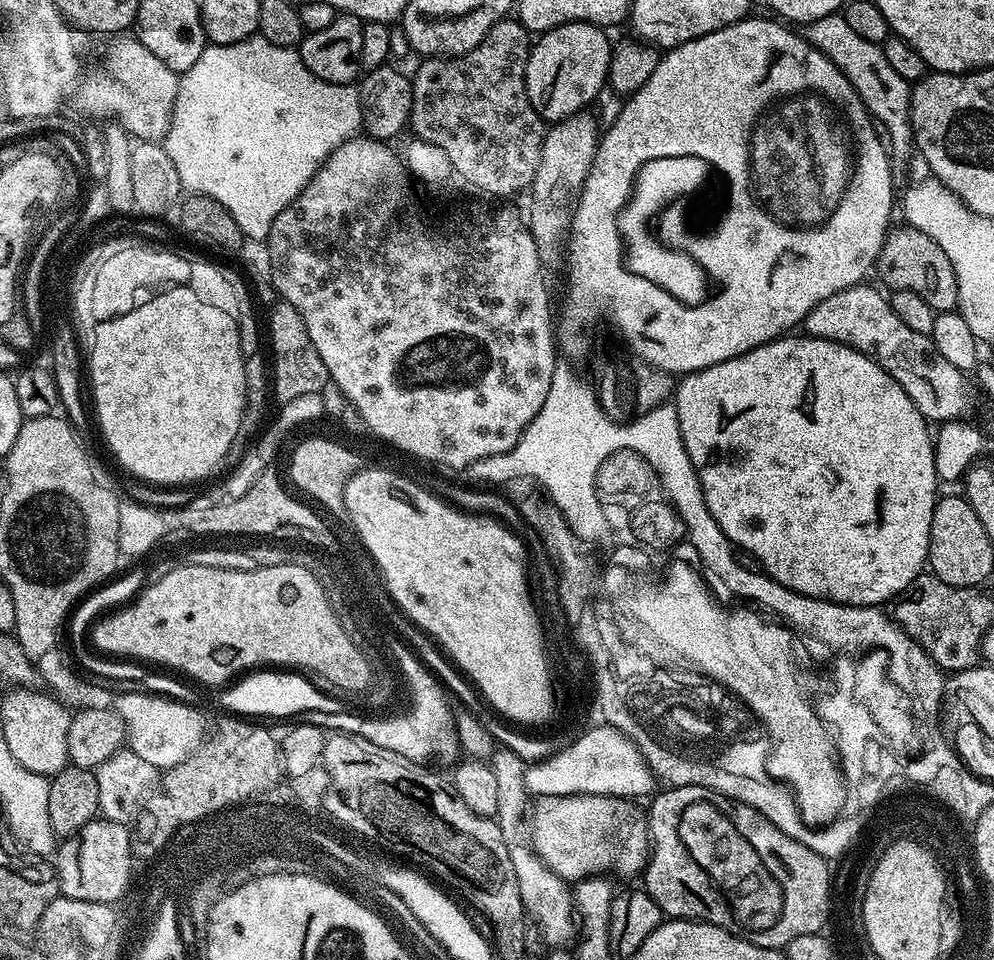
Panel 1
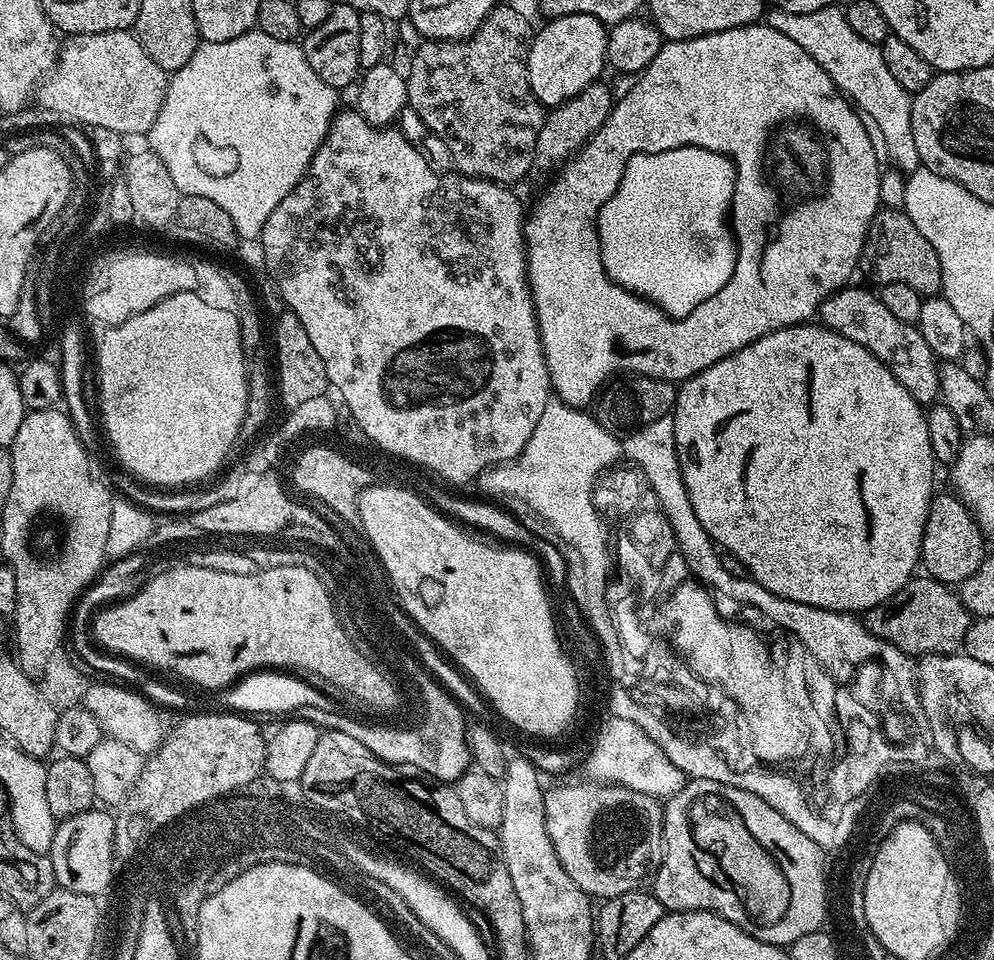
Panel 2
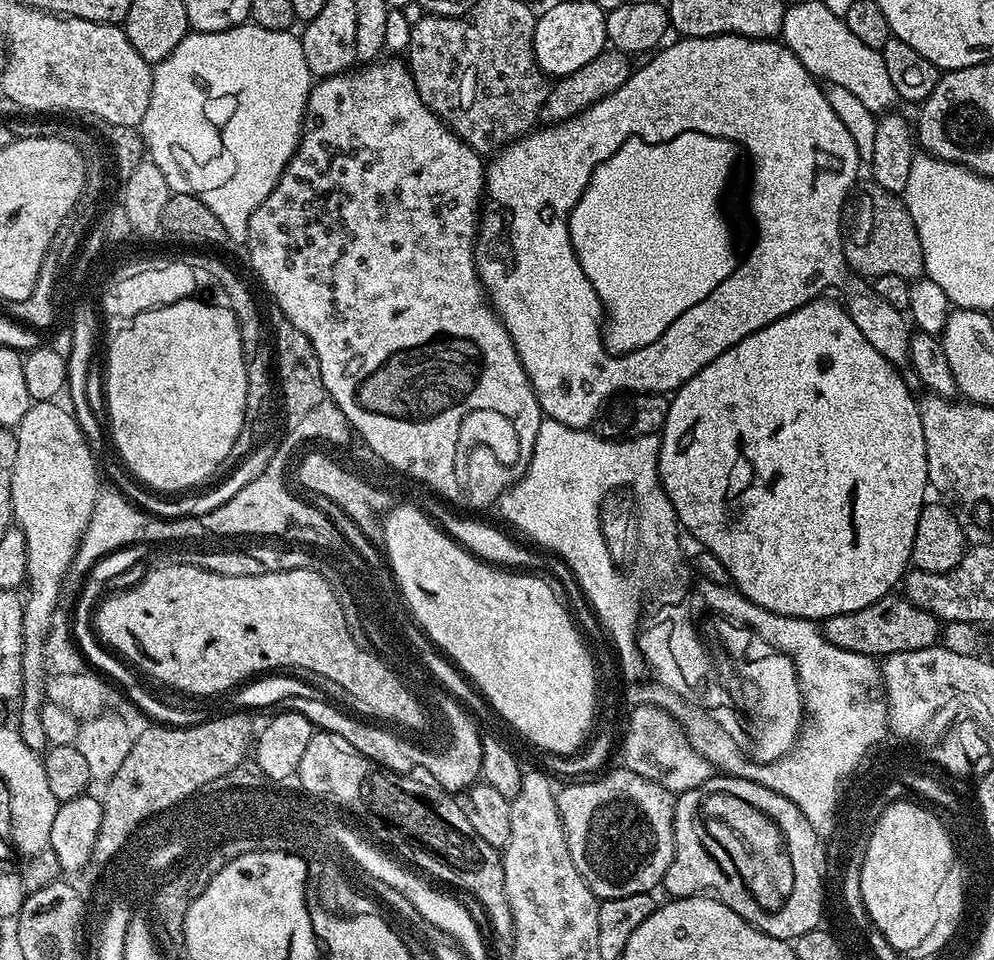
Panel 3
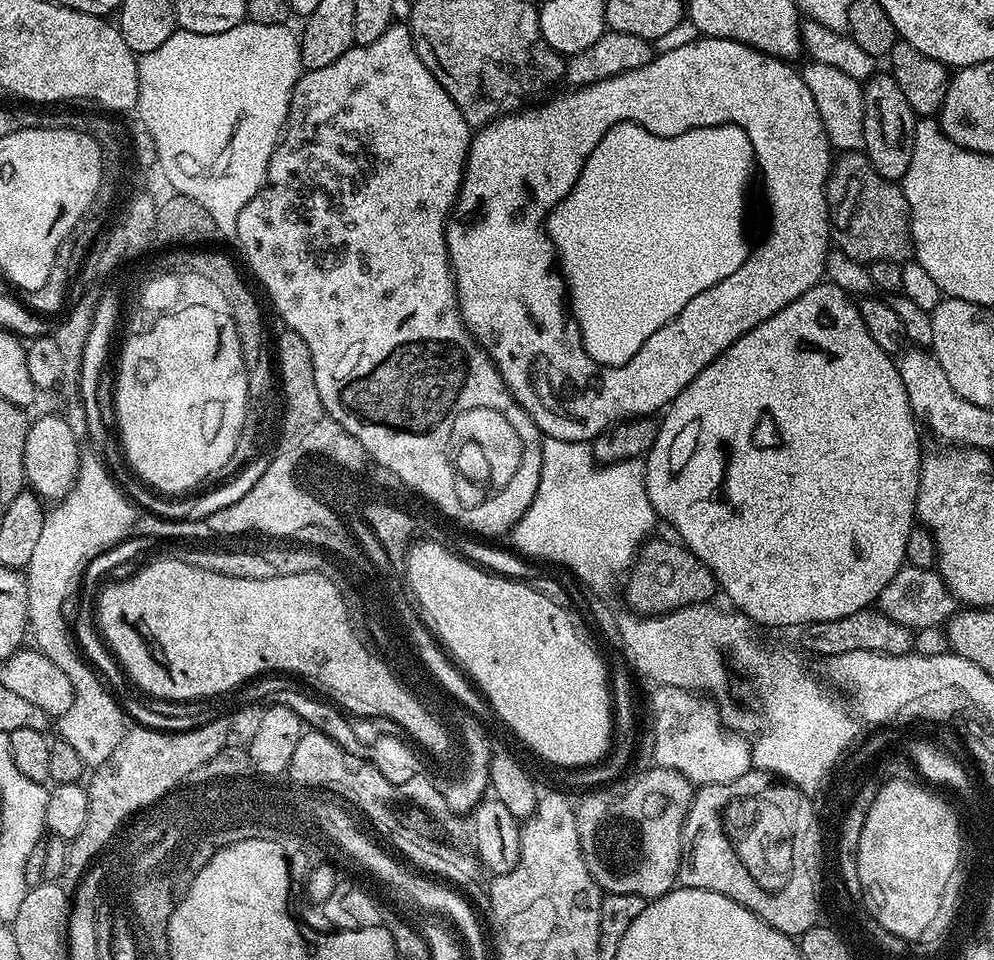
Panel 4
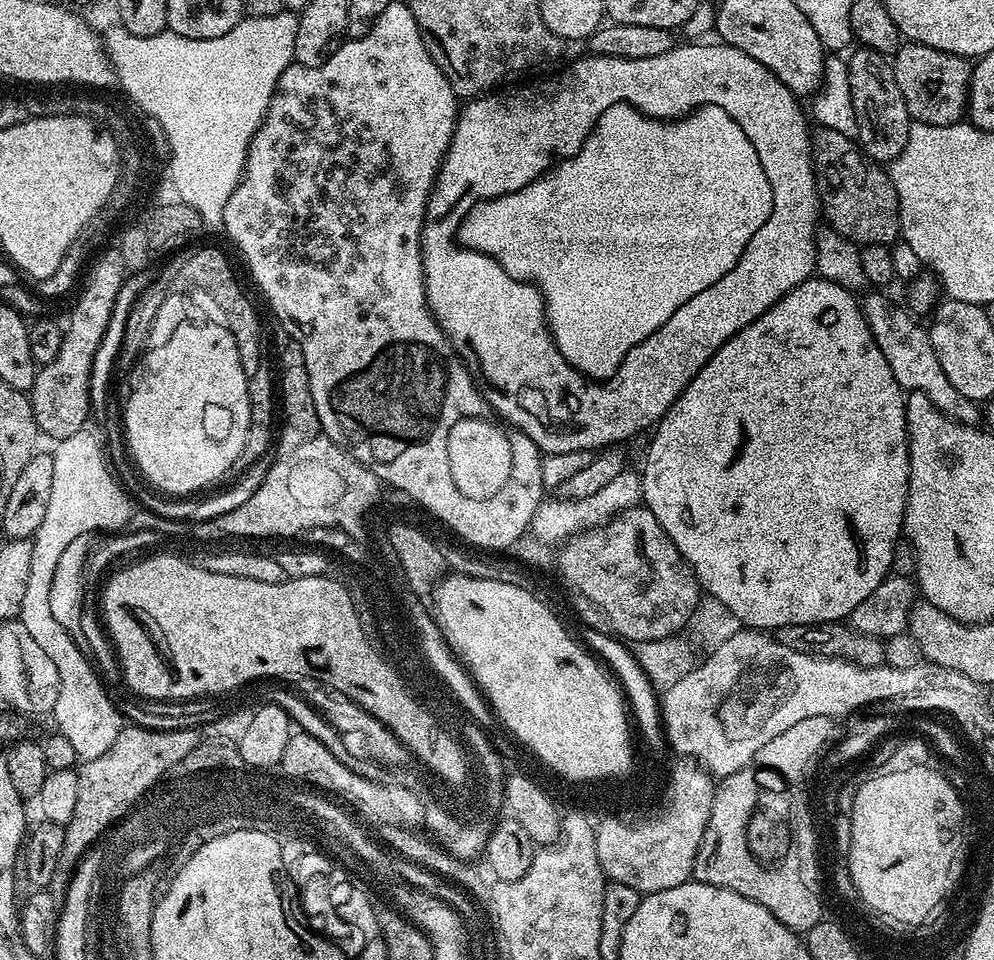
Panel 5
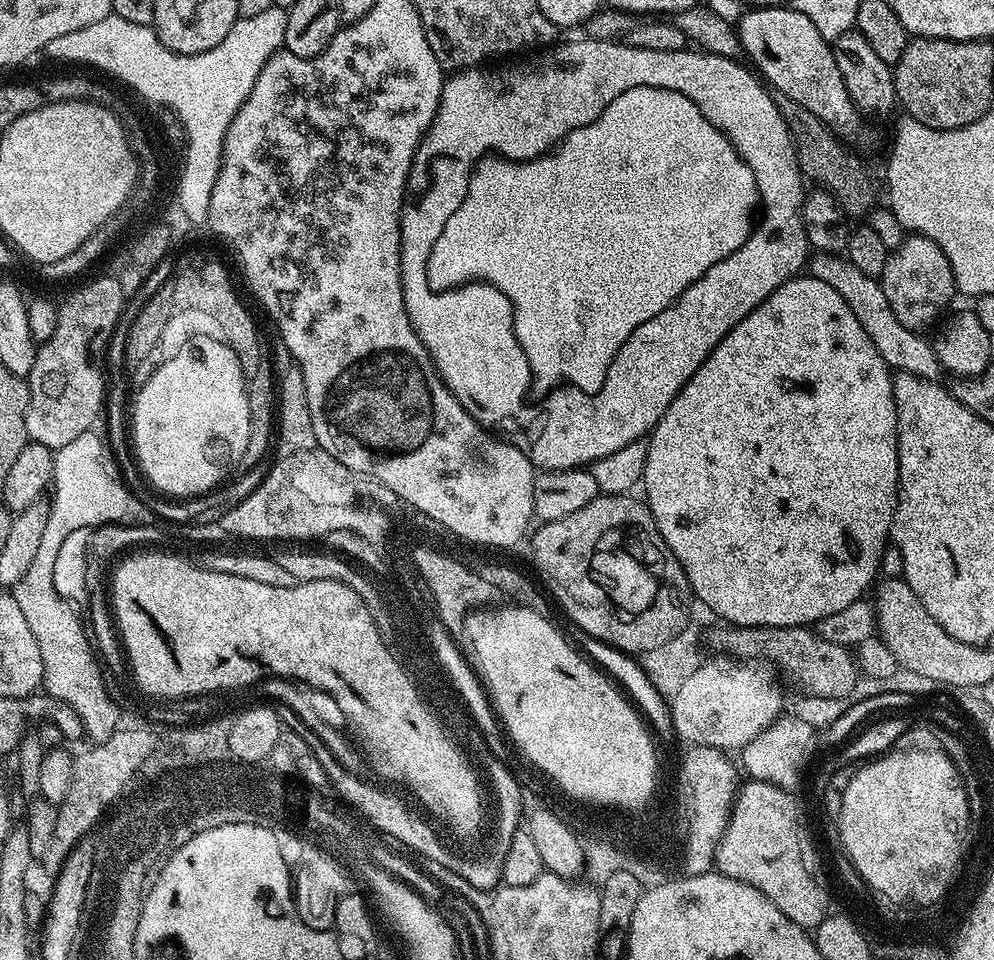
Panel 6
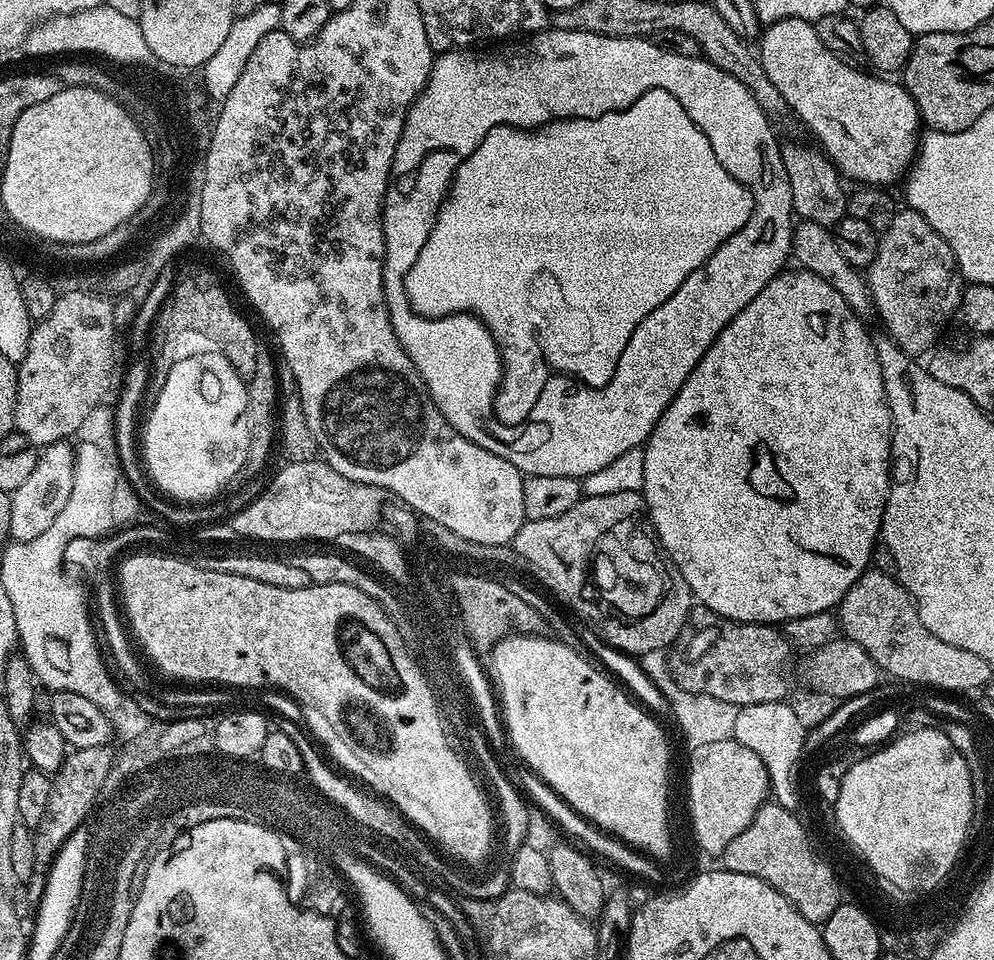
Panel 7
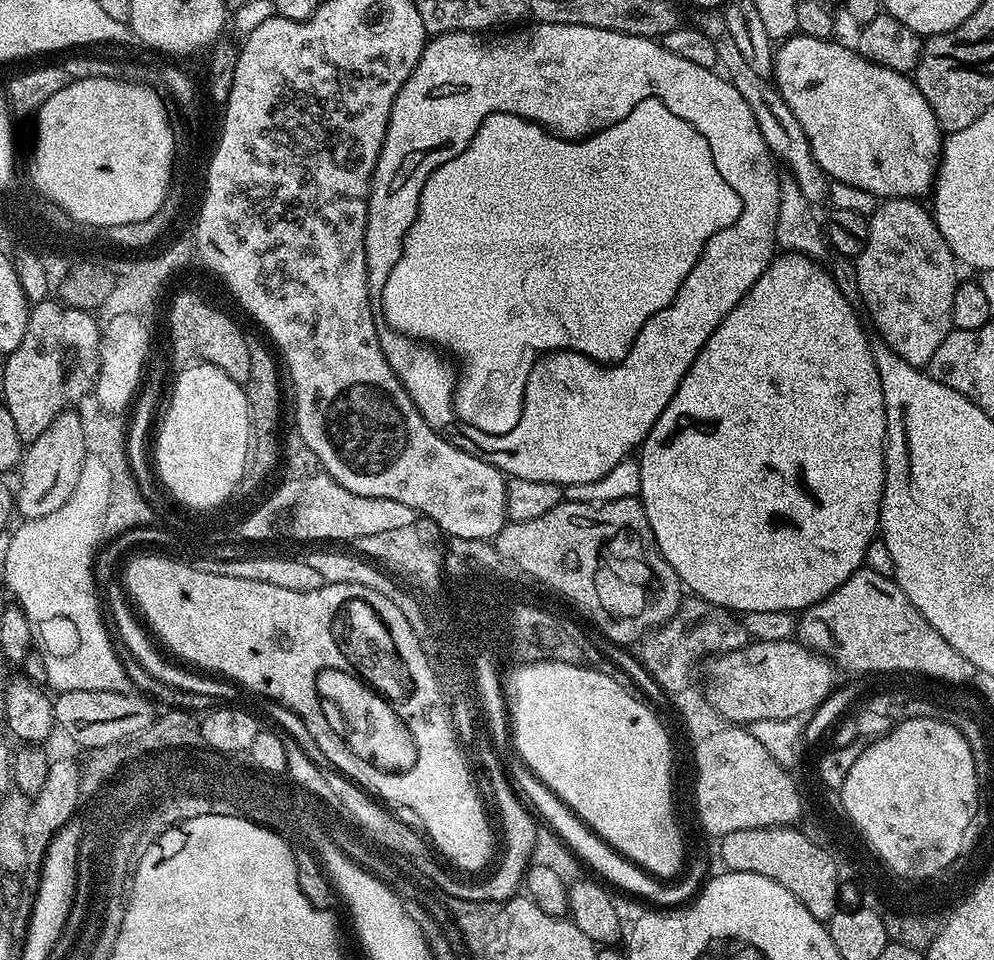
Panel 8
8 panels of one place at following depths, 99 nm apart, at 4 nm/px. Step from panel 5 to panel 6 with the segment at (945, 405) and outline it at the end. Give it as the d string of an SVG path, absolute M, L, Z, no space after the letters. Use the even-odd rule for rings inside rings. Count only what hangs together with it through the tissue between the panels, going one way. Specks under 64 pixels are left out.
M816 252L810 260L810 272L822 282L826 282L826 286L834 286L834 290L838 290L842 298L846 298L850 310L854 310L854 318L858 318L862 330L870 334L870 342L878 346L878 354L882 354L889 369L914 374L923 380L941 379L942 367L933 345L928 340L924 341L920 332L910 330L902 326L902 322L898 322L898 314L890 310L890 302L886 302L886 294L877 277L862 274L858 266L854 266L843 255L834 252Z

